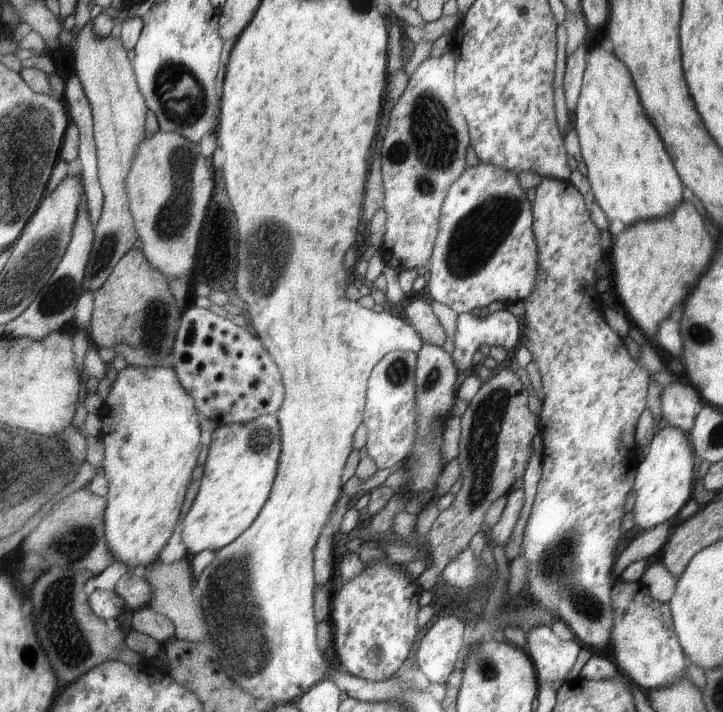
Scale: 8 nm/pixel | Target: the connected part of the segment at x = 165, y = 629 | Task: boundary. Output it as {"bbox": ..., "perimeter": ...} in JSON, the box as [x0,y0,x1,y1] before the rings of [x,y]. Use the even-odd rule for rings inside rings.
{"bbox":[132,605,175,644],"perimeter":[[[150,605],[133,611],[132,626],[134,630],[158,640],[160,644],[175,637],[175,626],[172,620],[164,614],[154,612]]]}

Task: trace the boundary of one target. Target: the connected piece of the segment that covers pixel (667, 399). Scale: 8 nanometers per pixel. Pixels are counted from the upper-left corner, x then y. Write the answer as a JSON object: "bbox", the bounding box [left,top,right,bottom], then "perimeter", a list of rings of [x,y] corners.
{"bbox":[660,381,707,432],"perimeter":[[[674,381],[673,384],[668,384],[663,388],[660,394],[663,418],[669,425],[684,428],[686,432],[690,432],[696,415],[707,405],[700,392],[679,381]]]}

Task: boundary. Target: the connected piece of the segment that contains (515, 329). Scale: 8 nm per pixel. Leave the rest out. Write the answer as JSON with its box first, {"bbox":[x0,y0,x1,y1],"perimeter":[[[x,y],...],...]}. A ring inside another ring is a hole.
{"bbox":[451,309,520,372],"perimeter":[[[498,309],[486,316],[480,316],[480,312],[467,312],[459,319],[459,329],[454,340],[455,349],[451,354],[457,369],[472,372],[472,368],[476,368],[476,352],[480,352],[480,348],[500,347],[511,354],[516,351],[514,346],[520,340],[520,322],[516,316],[504,309]]]}

